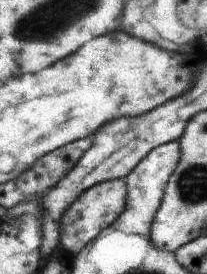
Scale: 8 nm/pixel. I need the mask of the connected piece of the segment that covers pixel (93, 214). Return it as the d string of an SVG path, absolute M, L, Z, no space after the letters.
M123 178L108 180L88 189L64 215L61 225L63 248L74 255L86 249L126 209L126 196L127 185Z

